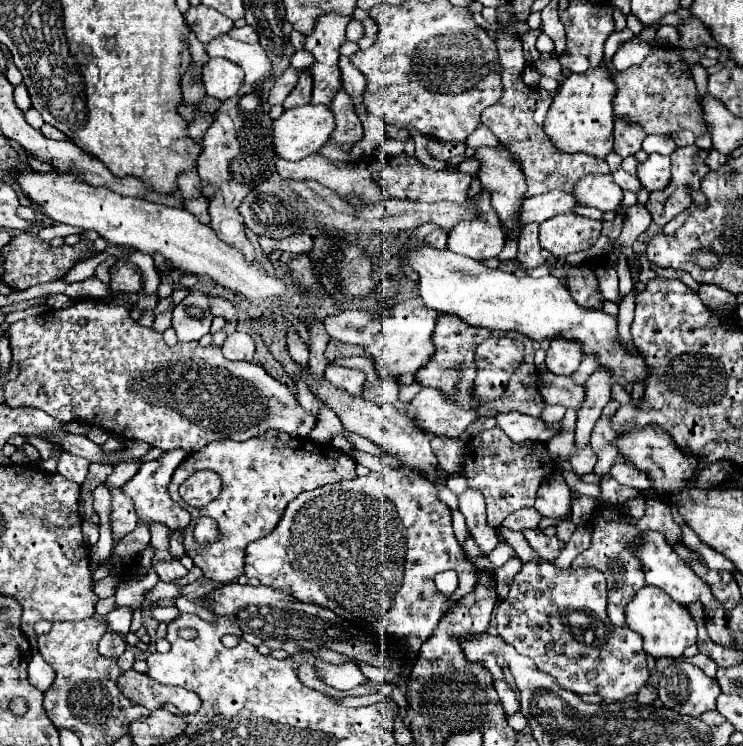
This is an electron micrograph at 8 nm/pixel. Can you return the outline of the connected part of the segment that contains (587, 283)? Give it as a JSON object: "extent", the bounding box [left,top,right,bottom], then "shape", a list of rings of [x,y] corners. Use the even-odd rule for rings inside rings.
{"extent":[568,266,604,308],"shape":[[[594,266],[572,268],[568,278],[568,288],[576,304],[584,308],[602,308],[604,298],[598,292],[598,282],[594,276]]]}

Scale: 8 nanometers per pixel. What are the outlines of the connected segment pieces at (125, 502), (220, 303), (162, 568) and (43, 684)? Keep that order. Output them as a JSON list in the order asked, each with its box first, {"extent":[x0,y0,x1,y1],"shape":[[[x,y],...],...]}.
[{"extent":[110,488,136,536],"shape":[[[110,488],[112,494],[112,516],[110,516],[110,524],[112,524],[112,534],[116,536],[124,536],[124,532],[130,532],[130,528],[136,524],[136,516],[132,516],[132,500],[128,500],[120,488]]]},{"extent":[210,296,238,322],"shape":[[[210,296],[210,300],[212,300],[212,314],[214,316],[222,316],[226,322],[232,322],[232,320],[238,322],[238,312],[228,300],[218,298],[218,296]]]},{"extent":[152,560,188,582],"shape":[[[172,560],[172,562],[152,562],[152,566],[158,572],[162,582],[176,582],[176,580],[180,580],[180,578],[184,578],[188,574],[188,570],[178,560]]]},{"extent":[28,654,54,692],"shape":[[[34,654],[28,662],[28,680],[42,692],[46,692],[54,682],[54,670],[48,666],[48,662],[44,662],[40,654]]]}]

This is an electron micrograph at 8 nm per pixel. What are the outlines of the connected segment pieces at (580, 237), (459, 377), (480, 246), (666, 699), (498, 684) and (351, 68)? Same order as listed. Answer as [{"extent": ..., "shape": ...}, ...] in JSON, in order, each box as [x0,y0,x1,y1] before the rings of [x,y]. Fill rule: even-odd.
[{"extent":[540,212,602,256],"shape":[[[574,212],[554,216],[540,224],[540,244],[554,256],[588,250],[602,234],[602,220],[590,220]]]},{"extent":[416,314,500,404],"shape":[[[442,314],[438,320],[438,326],[436,326],[436,332],[434,332],[436,352],[428,360],[428,364],[416,372],[416,380],[422,386],[434,386],[448,394],[454,394],[460,404],[472,404],[474,400],[468,398],[468,388],[472,388],[472,380],[476,378],[474,350],[480,342],[484,342],[486,338],[490,338],[494,334],[500,336],[500,332],[492,332],[488,328],[474,328],[456,314]]]},{"extent":[448,192,506,262],"shape":[[[482,192],[476,198],[476,204],[484,212],[484,220],[464,220],[452,228],[448,234],[448,248],[456,254],[484,262],[488,258],[496,258],[502,252],[506,236],[502,236],[502,226],[498,224],[500,220],[496,212],[492,212],[488,192]]]},{"extent":[658,662,722,716],"shape":[[[678,662],[664,668],[658,694],[664,706],[688,716],[700,716],[716,708],[716,698],[722,694],[716,678],[706,676],[698,666]]]},{"extent":[494,680,520,714],"shape":[[[496,680],[496,682],[494,682],[494,688],[496,688],[496,692],[498,692],[498,696],[500,696],[500,702],[502,702],[502,706],[504,706],[504,710],[506,710],[508,714],[520,710],[520,702],[518,702],[514,690],[512,690],[504,680]]]},{"extent":[340,56,366,106],"shape":[[[340,56],[340,72],[342,72],[342,86],[352,96],[354,106],[360,104],[362,92],[366,90],[366,80],[364,80],[362,72],[346,56]]]}]

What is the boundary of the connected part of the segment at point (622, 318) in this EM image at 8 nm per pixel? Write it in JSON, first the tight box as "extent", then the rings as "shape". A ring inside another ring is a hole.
{"extent":[617,290,637,354],"shape":[[[632,290],[628,295],[622,298],[617,316],[618,331],[621,338],[621,344],[625,349],[629,350],[630,353],[633,354],[637,354],[637,351],[632,340],[630,329],[634,318],[636,295],[636,291]]]}

